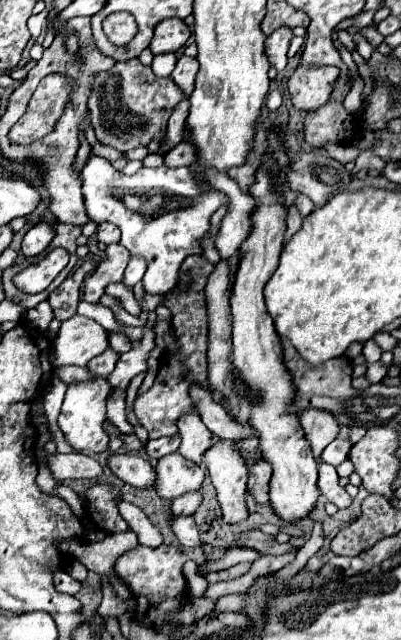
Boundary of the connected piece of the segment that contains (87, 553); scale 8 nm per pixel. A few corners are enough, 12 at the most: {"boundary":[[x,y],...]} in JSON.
{"boundary":[[129,528],[103,542],[61,542],[91,572],[109,576],[121,600],[132,597],[113,564],[139,544]]}

